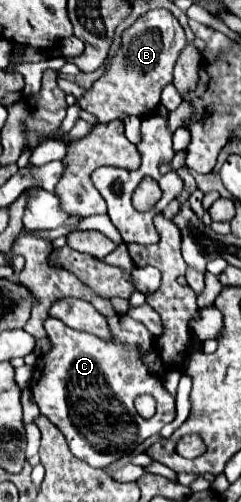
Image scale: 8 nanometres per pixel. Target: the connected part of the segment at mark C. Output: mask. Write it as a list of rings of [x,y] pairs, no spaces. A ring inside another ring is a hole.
[[[115,315],[107,321],[111,327],[113,341],[103,341],[95,335],[75,331],[75,329],[67,327],[65,323],[61,323],[59,319],[49,317],[45,321],[45,331],[51,339],[51,351],[37,359],[31,379],[31,393],[39,405],[39,411],[45,417],[49,417],[51,423],[55,423],[59,427],[59,431],[65,435],[67,443],[69,443],[71,453],[97,469],[105,469],[111,463],[119,461],[119,457],[131,453],[139,443],[143,443],[151,435],[157,435],[163,429],[163,425],[167,425],[175,419],[175,399],[167,393],[161,379],[151,375],[145,369],[145,365],[141,363],[141,359],[135,353],[137,345],[143,349],[153,347],[153,339],[155,339],[153,333],[149,333],[145,329],[145,325],[139,325],[139,321],[135,321],[127,315],[121,315],[121,317]],[[145,393],[153,395],[153,399],[157,401],[157,411],[151,419],[141,417],[135,409],[135,399]]]

